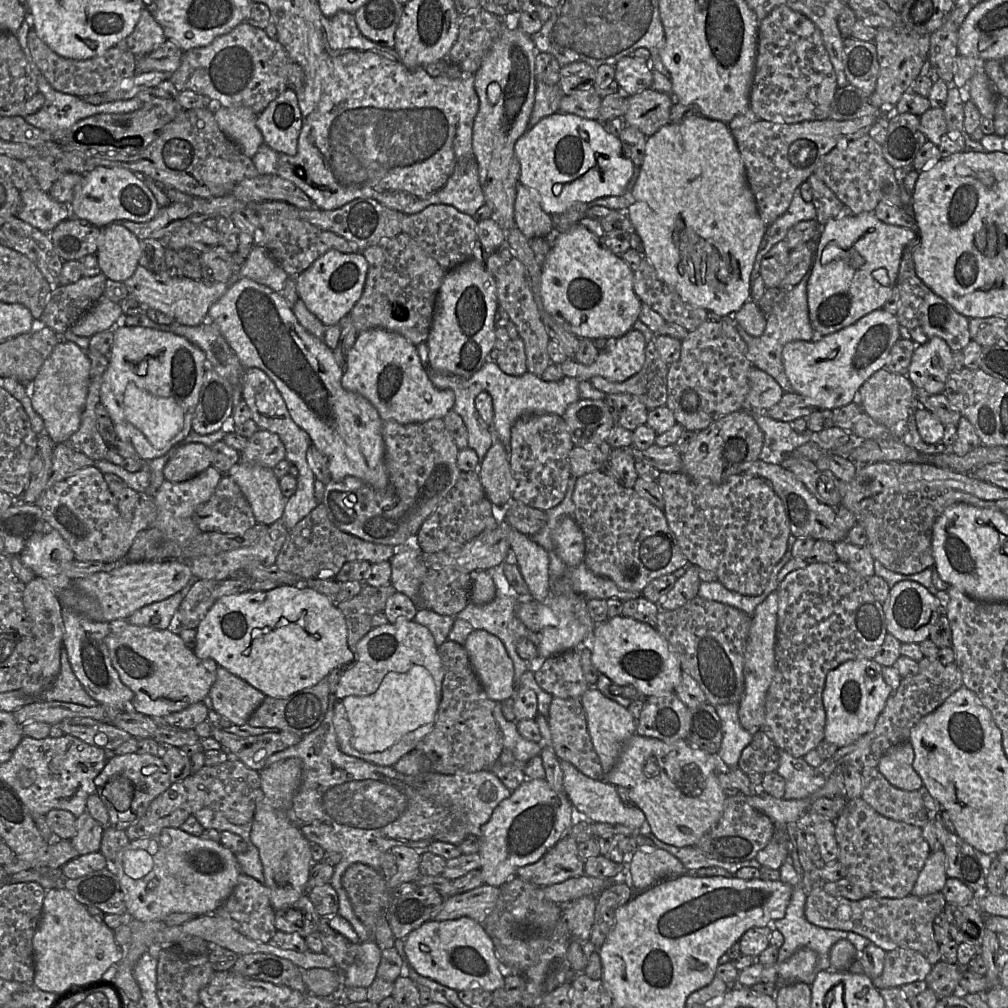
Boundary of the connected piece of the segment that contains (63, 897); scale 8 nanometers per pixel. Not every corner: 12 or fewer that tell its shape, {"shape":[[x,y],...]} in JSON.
{"shape":[[64,887],[46,891],[34,985],[55,997],[107,978],[113,930]]}

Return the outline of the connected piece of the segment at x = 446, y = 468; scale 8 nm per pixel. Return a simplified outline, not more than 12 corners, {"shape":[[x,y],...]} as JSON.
{"shape":[[441,418],[382,421],[388,486],[325,485],[341,531],[399,546],[455,485]]}

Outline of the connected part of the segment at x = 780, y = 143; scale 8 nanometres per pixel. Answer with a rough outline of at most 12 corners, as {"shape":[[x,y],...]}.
{"shape":[[881,117],[733,130],[764,224],[836,146]]}

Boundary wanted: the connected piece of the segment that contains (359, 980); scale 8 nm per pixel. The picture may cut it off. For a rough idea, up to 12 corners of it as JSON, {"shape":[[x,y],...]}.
{"shape":[[362,942],[342,972],[342,987],[367,988],[377,977],[381,949]]}

